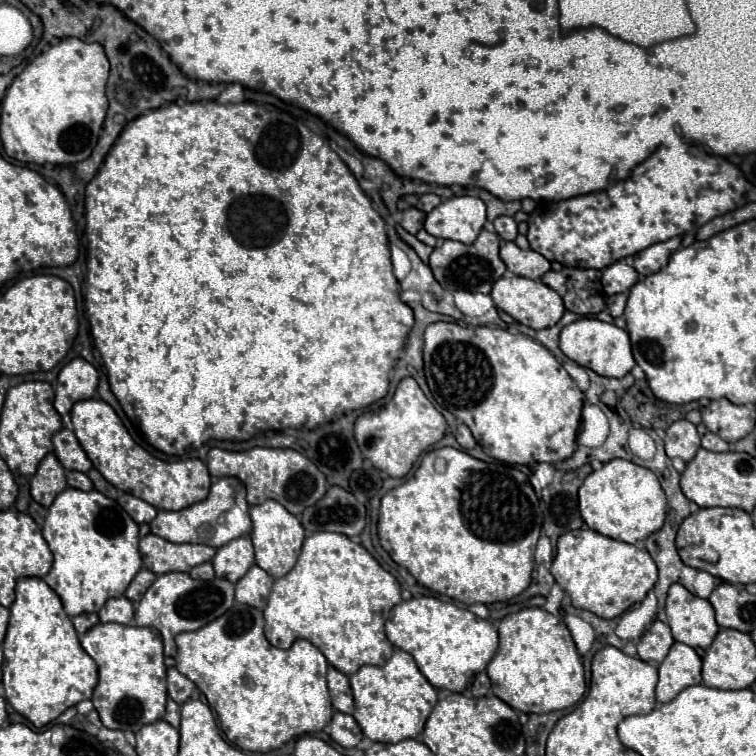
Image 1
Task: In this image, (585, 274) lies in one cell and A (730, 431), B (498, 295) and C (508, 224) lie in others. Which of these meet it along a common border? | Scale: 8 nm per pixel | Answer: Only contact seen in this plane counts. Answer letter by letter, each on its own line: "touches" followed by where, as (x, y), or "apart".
A: apart
B: touches (556, 293)
C: apart

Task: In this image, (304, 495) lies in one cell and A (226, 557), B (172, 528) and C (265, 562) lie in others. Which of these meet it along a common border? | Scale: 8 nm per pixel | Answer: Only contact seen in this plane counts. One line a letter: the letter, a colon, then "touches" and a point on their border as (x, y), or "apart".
A: apart
B: touches (240, 481)
C: touches (278, 503)

